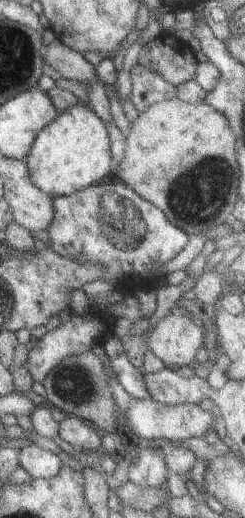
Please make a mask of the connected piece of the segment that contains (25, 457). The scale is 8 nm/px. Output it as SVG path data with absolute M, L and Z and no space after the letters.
M22 443L17 456L18 467L22 467L32 479L47 479L54 476L62 465L62 462L48 448Z

